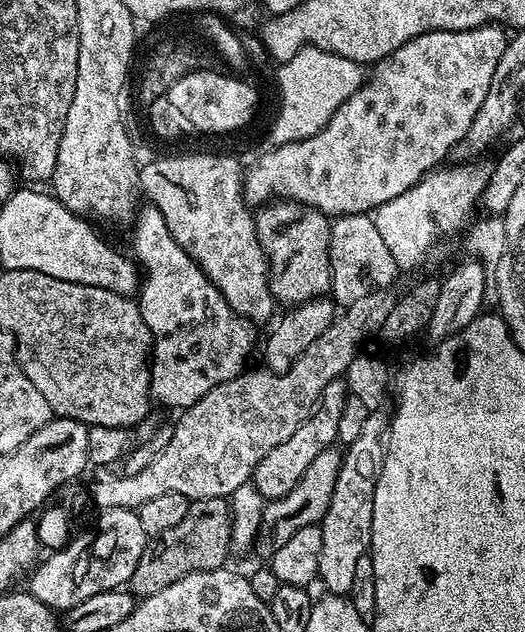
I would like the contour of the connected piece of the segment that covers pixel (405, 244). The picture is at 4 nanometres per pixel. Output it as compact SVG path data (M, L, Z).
M454 163L451 169L438 167L415 183L404 195L388 199L388 203L373 210L376 231L384 238L384 244L399 270L414 269L435 248L445 233L454 233L470 217L474 205L479 204L482 192L490 178L491 166L478 163Z

